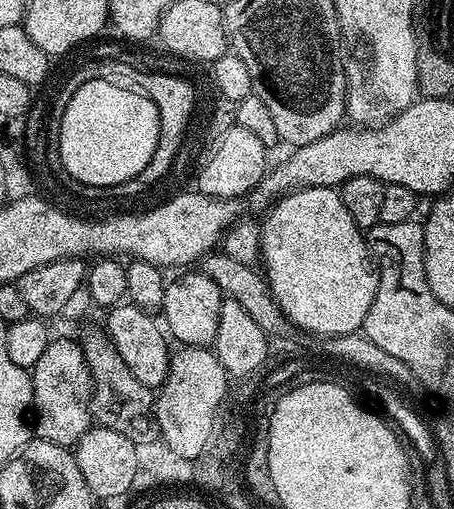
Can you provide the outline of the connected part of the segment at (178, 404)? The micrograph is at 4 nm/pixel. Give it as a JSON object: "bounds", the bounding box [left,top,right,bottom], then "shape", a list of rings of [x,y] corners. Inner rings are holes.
{"bounds":[154,345,229,459],"shape":[[[189,345],[176,348],[172,352],[169,375],[154,398],[154,416],[159,425],[161,440],[168,444],[173,452],[184,459],[194,459],[204,450],[215,405],[222,397],[228,396],[227,384],[229,378],[225,367],[221,367],[221,363],[216,361],[210,348]]]}

